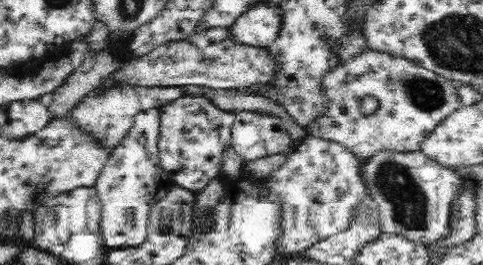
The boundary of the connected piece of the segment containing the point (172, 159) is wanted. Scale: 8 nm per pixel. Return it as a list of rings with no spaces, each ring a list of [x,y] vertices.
[[[183,95],[161,108],[161,167],[170,175],[173,184],[200,191],[222,172],[222,154],[232,145],[235,115],[220,110],[204,97]]]

